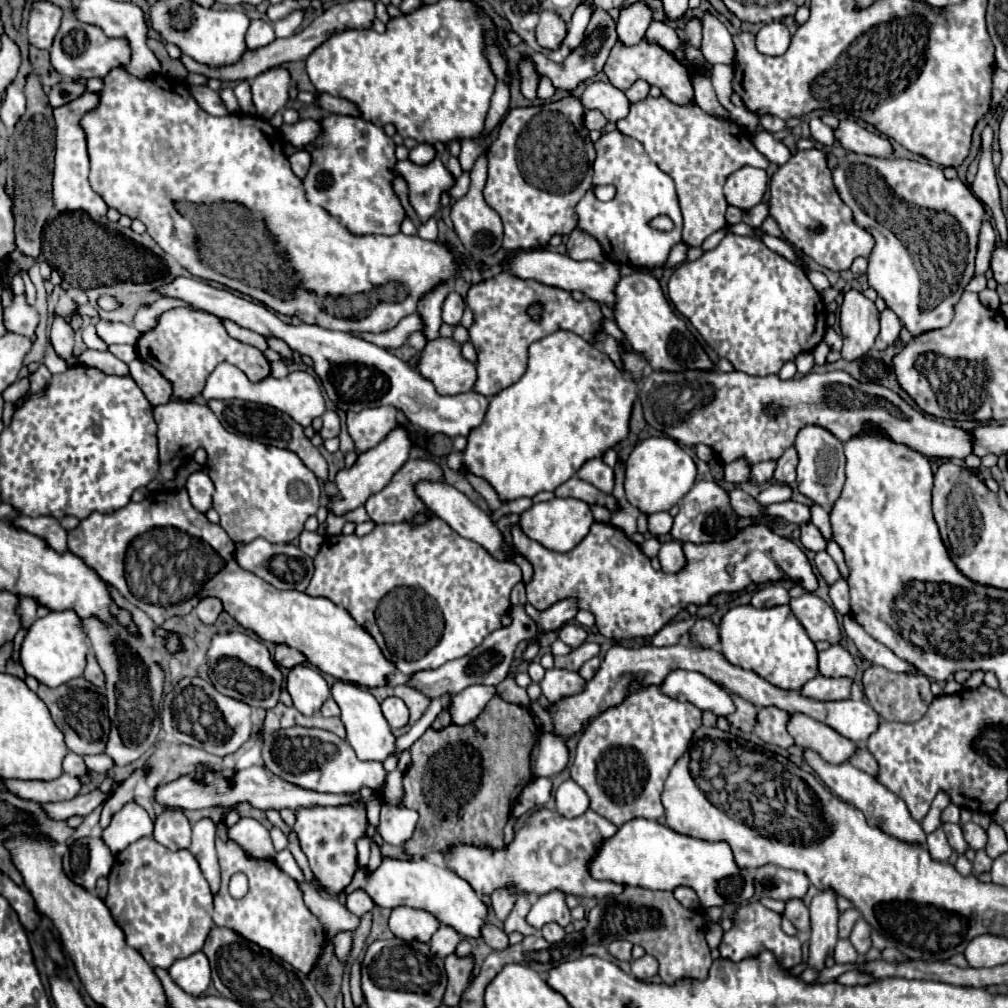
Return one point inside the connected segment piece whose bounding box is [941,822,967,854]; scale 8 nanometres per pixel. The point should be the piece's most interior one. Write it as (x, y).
(953, 831)

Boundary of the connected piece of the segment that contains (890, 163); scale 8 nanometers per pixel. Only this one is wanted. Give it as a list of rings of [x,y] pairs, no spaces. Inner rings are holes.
[[[847,152],[833,170],[833,182],[843,202],[853,210],[857,224],[875,238],[875,248],[869,256],[867,268],[869,286],[875,288],[913,336],[947,326],[953,316],[953,306],[973,278],[977,234],[985,218],[983,204],[961,180],[947,180],[939,166],[915,160],[875,158]],[[915,206],[927,214],[927,228],[915,228]],[[909,234],[929,236],[929,248],[945,248],[945,278],[937,278],[937,282],[943,284],[943,300],[933,308],[921,306],[921,278],[911,262],[905,242],[901,240],[901,236]]]

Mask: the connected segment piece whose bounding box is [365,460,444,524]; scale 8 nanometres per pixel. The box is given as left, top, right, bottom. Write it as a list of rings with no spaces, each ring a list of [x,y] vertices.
[[[407,460],[405,466],[401,470],[395,472],[395,476],[391,478],[391,482],[377,494],[373,494],[367,502],[365,502],[365,508],[367,508],[367,514],[371,516],[371,520],[375,524],[391,524],[391,522],[405,522],[405,520],[411,520],[417,512],[427,512],[427,508],[421,504],[421,500],[415,496],[413,492],[413,484],[419,482],[419,480],[444,480],[443,472],[435,462],[429,462],[429,460]]]

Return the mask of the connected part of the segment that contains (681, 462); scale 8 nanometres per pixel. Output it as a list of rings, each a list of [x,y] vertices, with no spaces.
[[[657,436],[641,440],[625,462],[625,496],[641,512],[653,514],[669,510],[677,504],[695,484],[697,468],[693,458],[671,438]]]

